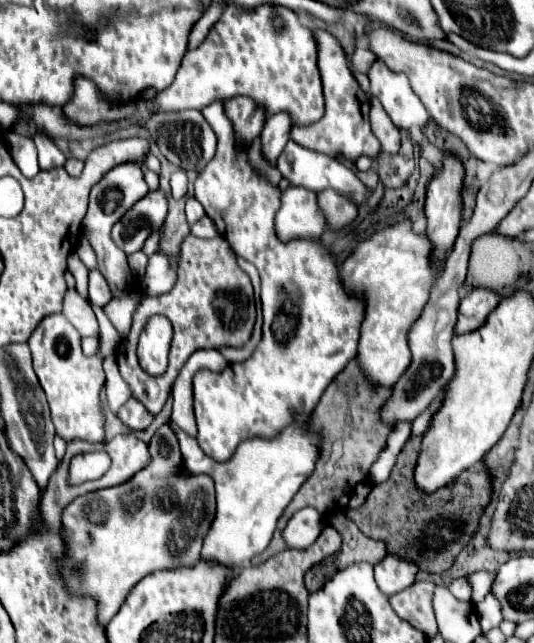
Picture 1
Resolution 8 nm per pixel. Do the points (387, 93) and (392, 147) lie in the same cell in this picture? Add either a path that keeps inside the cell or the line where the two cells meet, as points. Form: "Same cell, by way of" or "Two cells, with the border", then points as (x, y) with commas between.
Two cells, with the border (371, 95), (376, 96), (377, 100), (380, 100), (382, 107), (394, 122), (394, 125), (402, 131)

